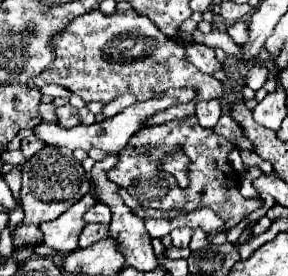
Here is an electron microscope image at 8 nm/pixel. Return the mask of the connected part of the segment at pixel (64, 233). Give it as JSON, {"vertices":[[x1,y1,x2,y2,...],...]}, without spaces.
{"vertices":[[91,183,89,194,80,198,76,204,72,204,62,216,58,216,52,222,40,224,40,230,44,234,42,244,46,244,48,248,62,252,62,254,74,252,78,248,78,236,84,228,82,216,90,206,96,204,96,200,90,195,97,199,96,188,93,183]]}

